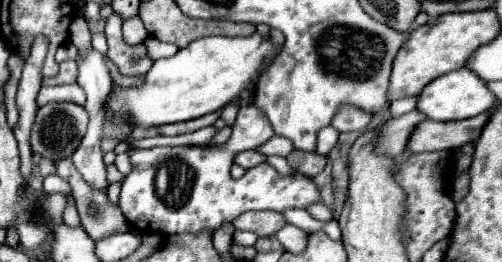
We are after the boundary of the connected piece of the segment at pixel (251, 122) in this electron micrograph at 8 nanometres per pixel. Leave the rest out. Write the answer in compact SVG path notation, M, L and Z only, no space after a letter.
M253 87L241 93L241 109L233 125L233 133L227 143L217 147L179 145L179 147L153 147L153 149L129 149L133 171L125 177L119 197L119 207L131 227L141 233L165 231L175 233L199 233L201 229L219 229L225 221L233 221L245 211L283 211L287 207L301 207L321 201L317 185L303 175L281 177L273 167L259 165L247 171L245 177L233 179L229 169L233 157L247 149L255 150L275 135L271 123L253 105Z

